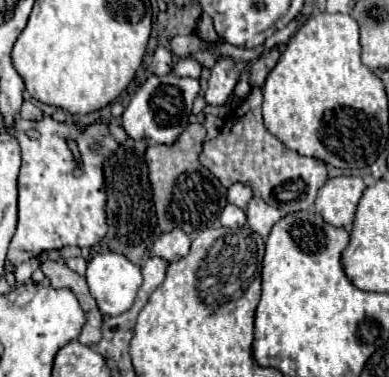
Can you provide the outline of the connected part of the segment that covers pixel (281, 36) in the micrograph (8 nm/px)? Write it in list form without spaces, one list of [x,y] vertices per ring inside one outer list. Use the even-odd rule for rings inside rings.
[[[296,17],[292,20],[284,29],[276,31],[271,37],[269,37],[264,46],[266,49],[271,49],[277,44],[286,44],[292,35],[297,31],[301,25],[300,17]]]

